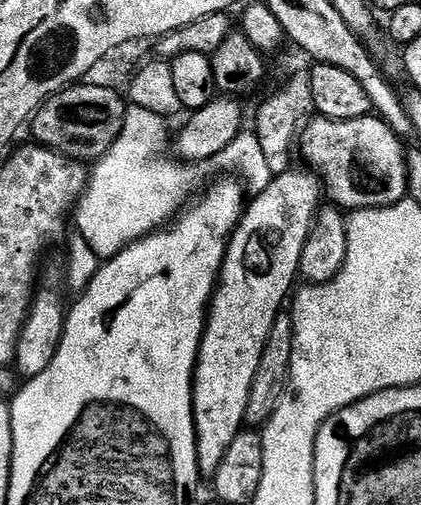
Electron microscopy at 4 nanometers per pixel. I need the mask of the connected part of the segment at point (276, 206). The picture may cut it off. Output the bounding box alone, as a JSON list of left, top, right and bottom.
[193,169,323,477]

